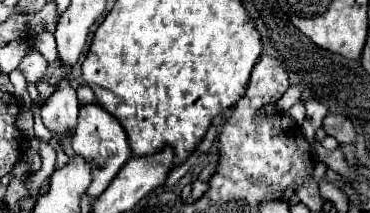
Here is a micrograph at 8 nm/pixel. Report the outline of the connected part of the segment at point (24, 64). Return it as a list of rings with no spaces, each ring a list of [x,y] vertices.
[[[29,51],[27,57],[23,57],[23,61],[19,63],[19,71],[23,71],[27,83],[31,85],[35,85],[43,77],[45,69],[47,69],[47,61],[37,51]]]

